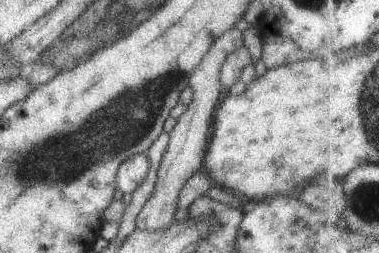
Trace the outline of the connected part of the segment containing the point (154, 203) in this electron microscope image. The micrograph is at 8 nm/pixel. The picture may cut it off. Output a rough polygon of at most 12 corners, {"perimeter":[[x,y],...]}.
{"perimeter":[[233,27],[190,74],[192,101],[168,133],[139,230],[175,221],[185,181],[204,167],[220,66],[242,46]]}

